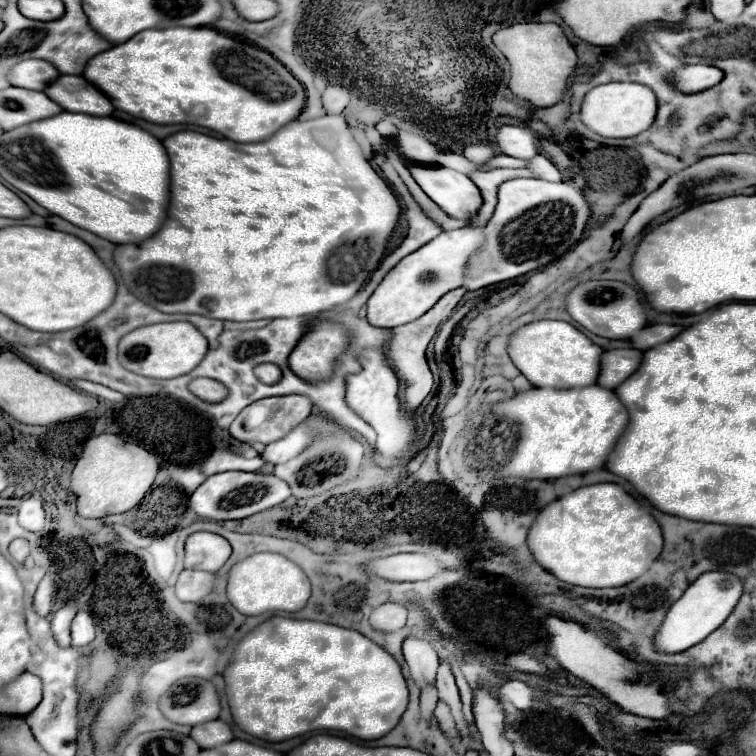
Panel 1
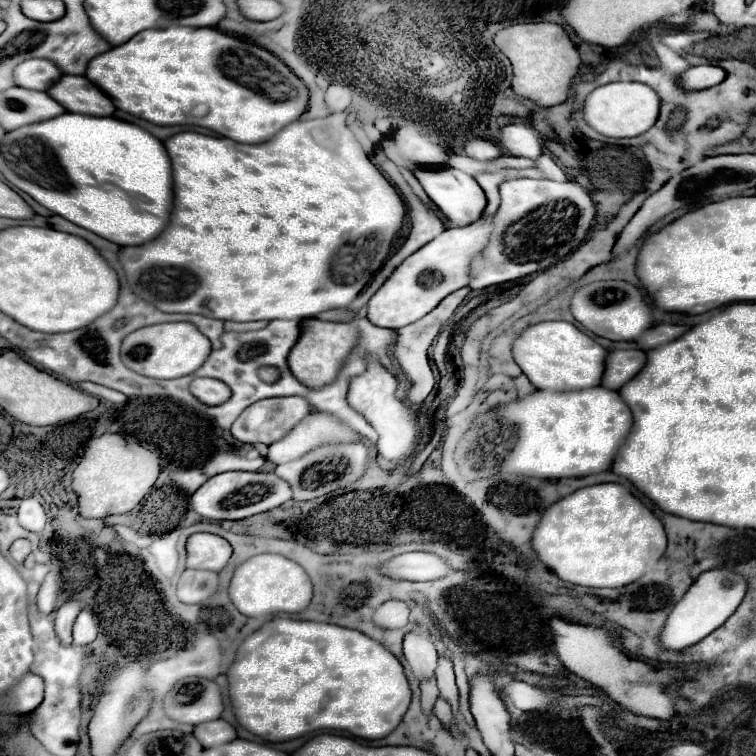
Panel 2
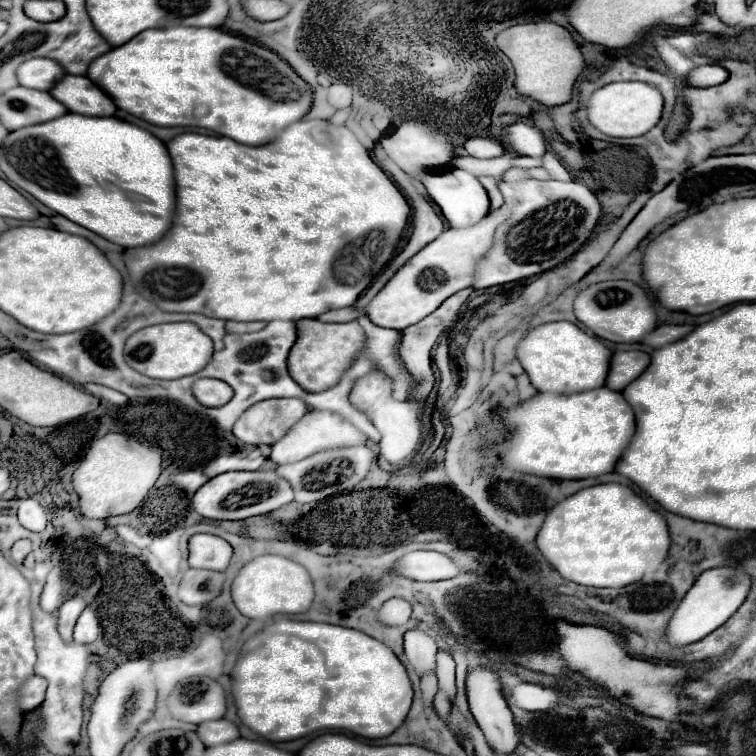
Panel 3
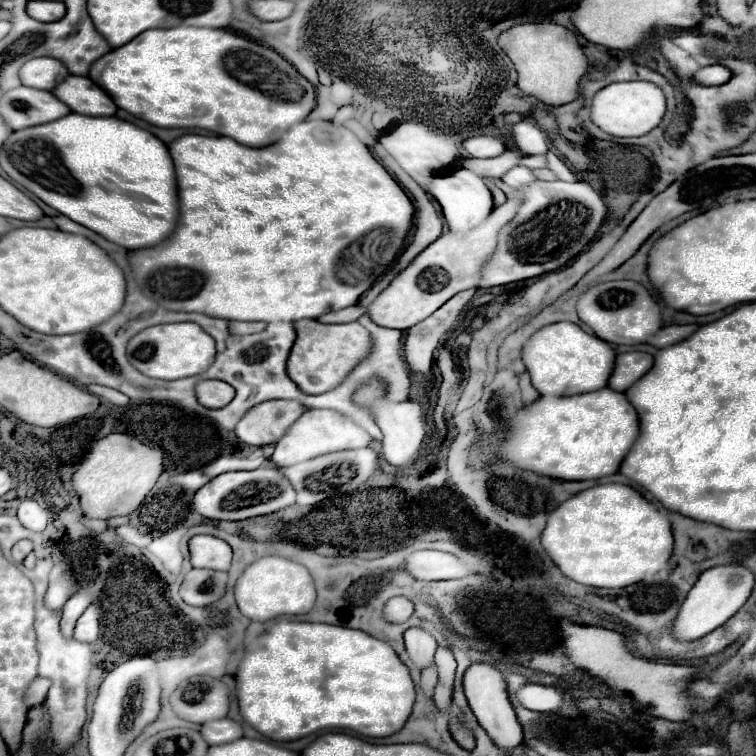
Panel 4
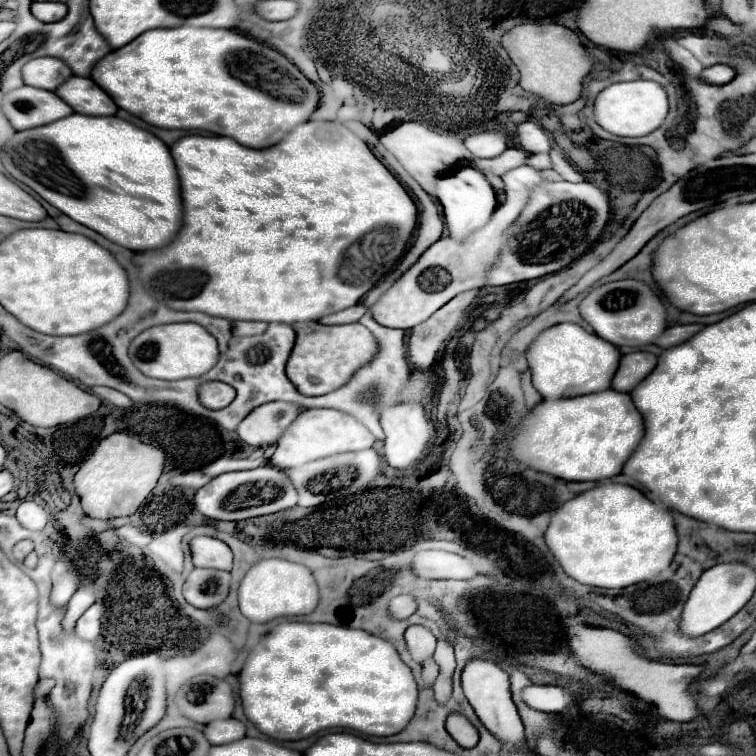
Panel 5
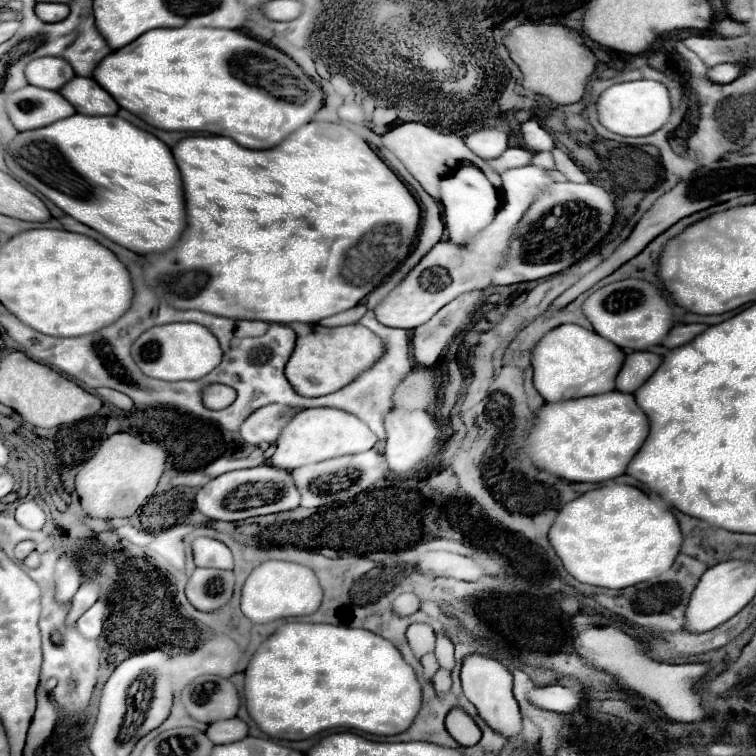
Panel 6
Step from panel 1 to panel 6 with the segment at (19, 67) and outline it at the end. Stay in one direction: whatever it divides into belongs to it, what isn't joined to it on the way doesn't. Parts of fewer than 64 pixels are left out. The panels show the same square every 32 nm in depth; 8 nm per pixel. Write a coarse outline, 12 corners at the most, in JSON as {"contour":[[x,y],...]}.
{"contour":[[36,58],[24,68],[28,84],[62,88],[74,76],[60,58]]}

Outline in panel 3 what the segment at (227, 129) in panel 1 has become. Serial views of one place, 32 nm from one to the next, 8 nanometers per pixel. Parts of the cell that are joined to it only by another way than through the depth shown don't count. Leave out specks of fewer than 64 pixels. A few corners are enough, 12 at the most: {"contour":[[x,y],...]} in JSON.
{"contour":[[220,28],[144,30],[88,78],[156,126],[272,142],[312,90],[274,102],[220,68],[264,48]]}

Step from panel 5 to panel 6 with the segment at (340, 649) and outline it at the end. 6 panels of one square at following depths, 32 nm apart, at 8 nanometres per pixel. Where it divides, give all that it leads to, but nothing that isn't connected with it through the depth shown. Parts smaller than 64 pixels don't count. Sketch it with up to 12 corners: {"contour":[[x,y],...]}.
{"contour":[[284,622],[252,654],[258,728],[392,736],[422,688],[396,646]]}

